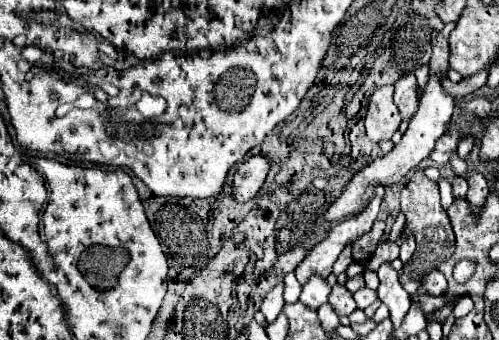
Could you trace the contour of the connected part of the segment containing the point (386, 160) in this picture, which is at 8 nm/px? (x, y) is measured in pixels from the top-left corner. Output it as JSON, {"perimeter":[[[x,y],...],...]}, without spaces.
{"perimeter":[[[452,22],[446,24],[442,28],[442,32],[438,34],[438,38],[436,38],[436,44],[434,44],[434,50],[432,50],[432,58],[430,58],[430,64],[428,64],[430,66],[430,80],[428,80],[426,92],[422,94],[418,112],[412,116],[410,126],[408,126],[406,134],[402,136],[400,144],[396,144],[390,154],[386,154],[382,158],[376,158],[370,166],[366,166],[358,174],[354,174],[354,178],[342,190],[340,198],[324,212],[324,218],[328,222],[338,222],[338,220],[344,220],[344,218],[348,218],[348,216],[364,210],[368,206],[368,200],[372,200],[372,196],[376,192],[376,186],[380,186],[380,184],[388,186],[388,184],[400,182],[410,170],[414,170],[424,158],[430,156],[436,140],[444,134],[444,124],[450,120],[452,110],[454,110],[454,98],[440,84],[440,80],[446,78],[446,72],[450,70],[450,66],[448,66],[448,54],[450,54],[450,50],[448,50],[448,36],[450,36],[452,28],[454,28]]]}

